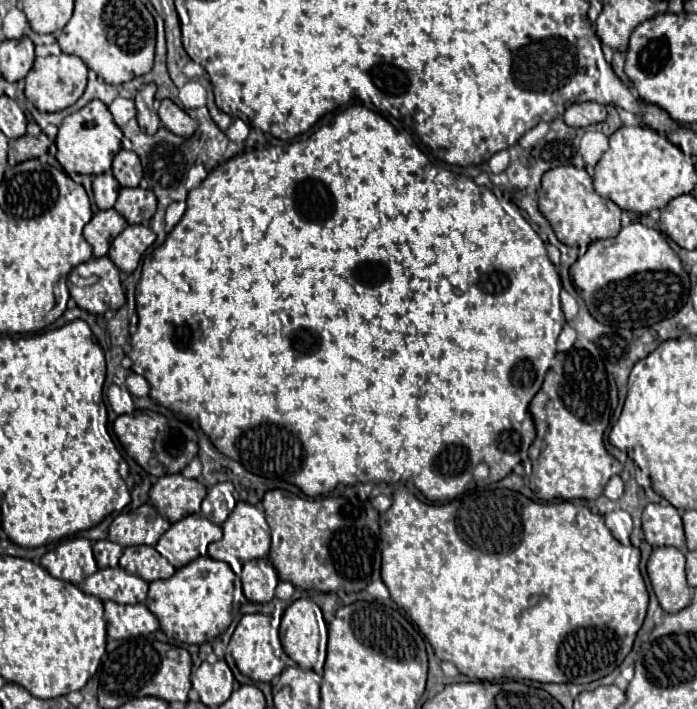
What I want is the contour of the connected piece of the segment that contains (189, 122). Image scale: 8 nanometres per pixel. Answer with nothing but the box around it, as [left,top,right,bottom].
[159,99,197,137]

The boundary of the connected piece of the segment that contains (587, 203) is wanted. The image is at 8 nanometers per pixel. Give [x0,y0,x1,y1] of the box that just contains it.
[539,165,621,253]

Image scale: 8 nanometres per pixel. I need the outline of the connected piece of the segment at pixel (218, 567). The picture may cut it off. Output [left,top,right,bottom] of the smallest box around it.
[145,557,244,645]

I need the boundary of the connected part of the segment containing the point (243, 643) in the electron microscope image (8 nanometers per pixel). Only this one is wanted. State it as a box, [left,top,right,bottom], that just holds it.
[229,613,285,681]

